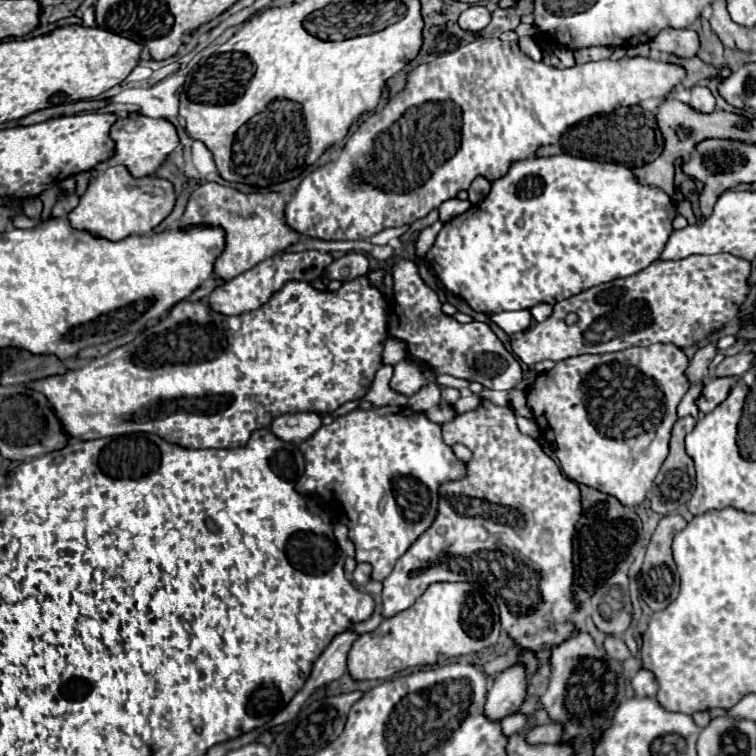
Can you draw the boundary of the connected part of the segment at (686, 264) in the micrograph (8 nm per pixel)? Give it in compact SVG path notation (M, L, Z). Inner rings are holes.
M729 253L693 255L681 261L655 261L641 273L591 287L555 303L553 315L547 321L533 325L513 339L513 353L525 365L533 367L545 359L557 363L585 353L609 353L633 345L675 343L681 349L695 345L739 313L749 293L749 269L749 261ZM569 313L579 317L577 323L565 323Z

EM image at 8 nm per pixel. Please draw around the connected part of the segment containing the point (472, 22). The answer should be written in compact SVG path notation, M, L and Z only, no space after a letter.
M471 5L467 11L459 15L459 27L465 31L473 31L473 33L485 29L489 21L491 21L491 13L483 5Z

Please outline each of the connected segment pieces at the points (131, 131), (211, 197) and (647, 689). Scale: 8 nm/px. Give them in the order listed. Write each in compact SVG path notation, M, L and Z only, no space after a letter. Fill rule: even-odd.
M131 115L127 119L119 119L111 127L111 139L115 141L115 157L101 163L101 169L113 167L113 165L125 165L133 177L145 177L155 175L159 165L167 159L167 155L179 145L179 137L175 127L165 119L151 119L145 115Z
M205 183L191 193L185 215L181 217L181 229L189 227L221 227L225 231L225 249L213 265L213 275L223 281L253 269L253 265L273 257L275 253L285 251L291 243L299 239L283 219L285 201L279 193L253 193L245 195L233 187L223 187L219 183Z
M641 669L631 679L631 685L633 685L637 697L655 697L657 695L657 681L655 681L653 673L647 671L647 669Z

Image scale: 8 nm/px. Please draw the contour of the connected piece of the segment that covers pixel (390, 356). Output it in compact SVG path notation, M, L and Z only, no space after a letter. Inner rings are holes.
M387 339L385 347L383 347L383 355L381 355L382 364L396 365L398 362L405 359L407 350L405 345L401 345L401 341L393 341Z

